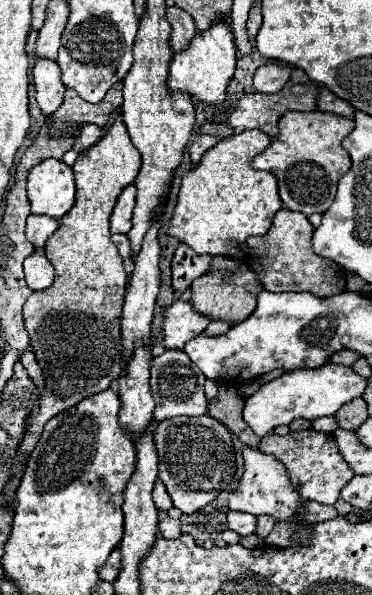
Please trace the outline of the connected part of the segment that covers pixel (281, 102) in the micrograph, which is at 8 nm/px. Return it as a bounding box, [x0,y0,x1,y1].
[227,82,319,138]

